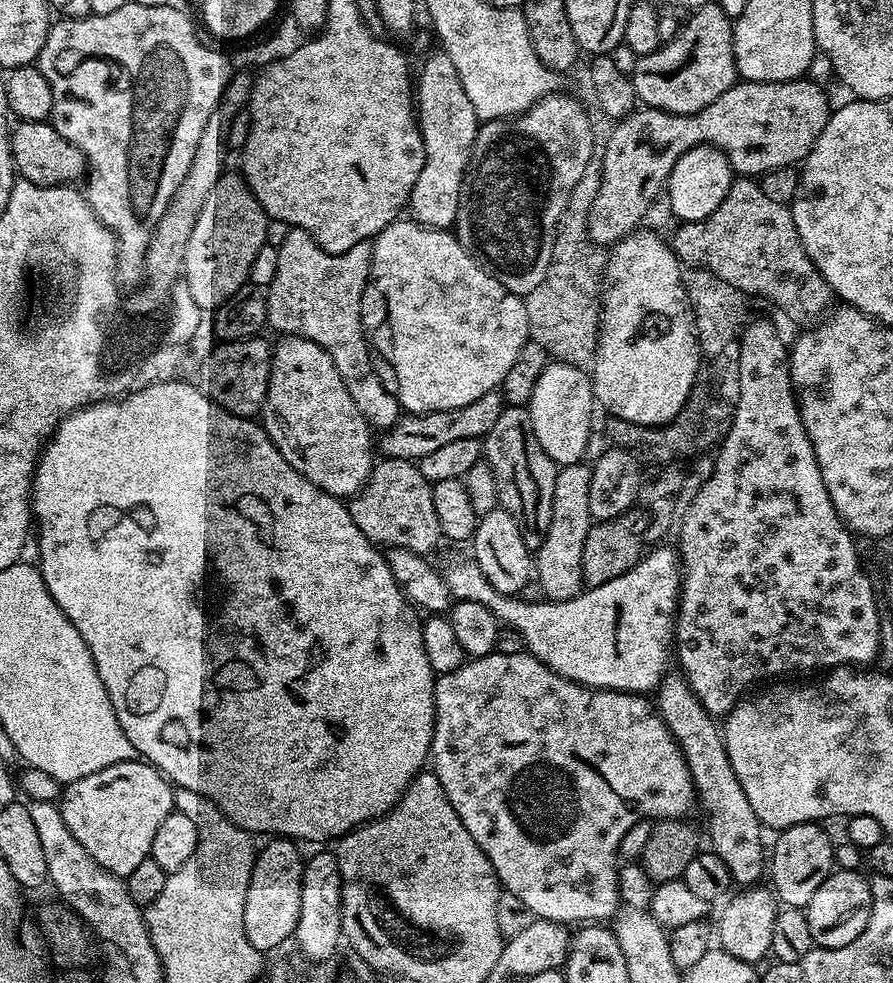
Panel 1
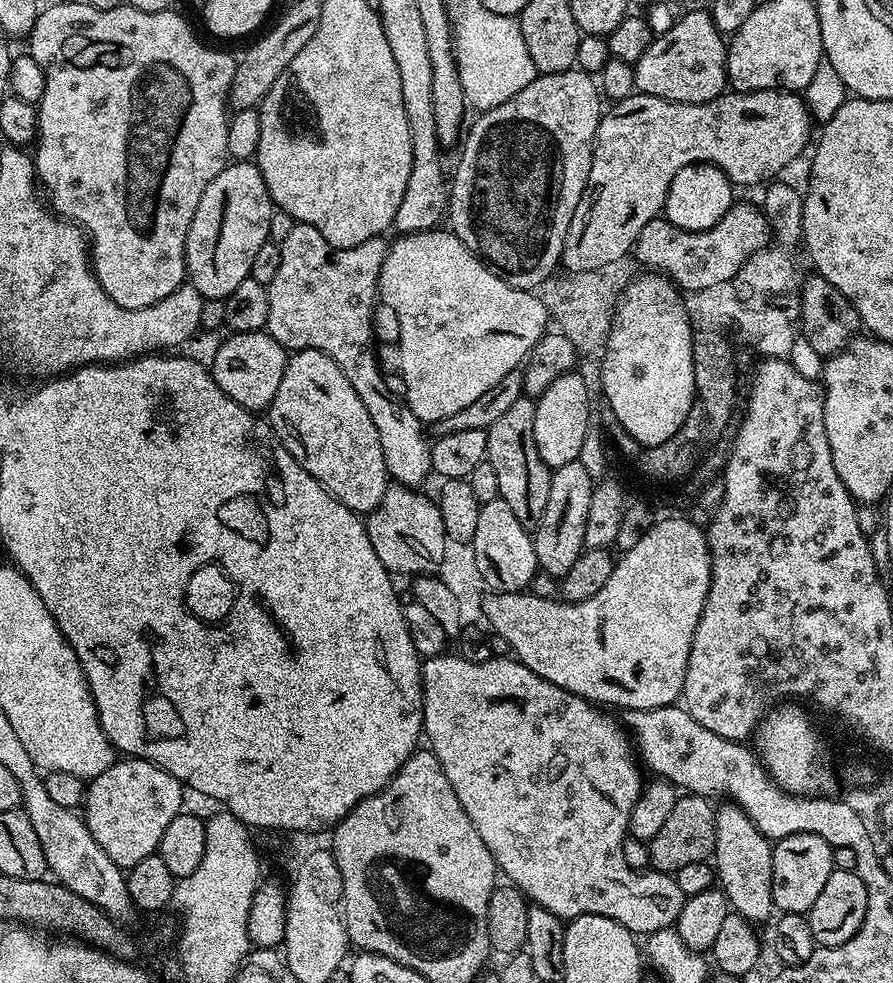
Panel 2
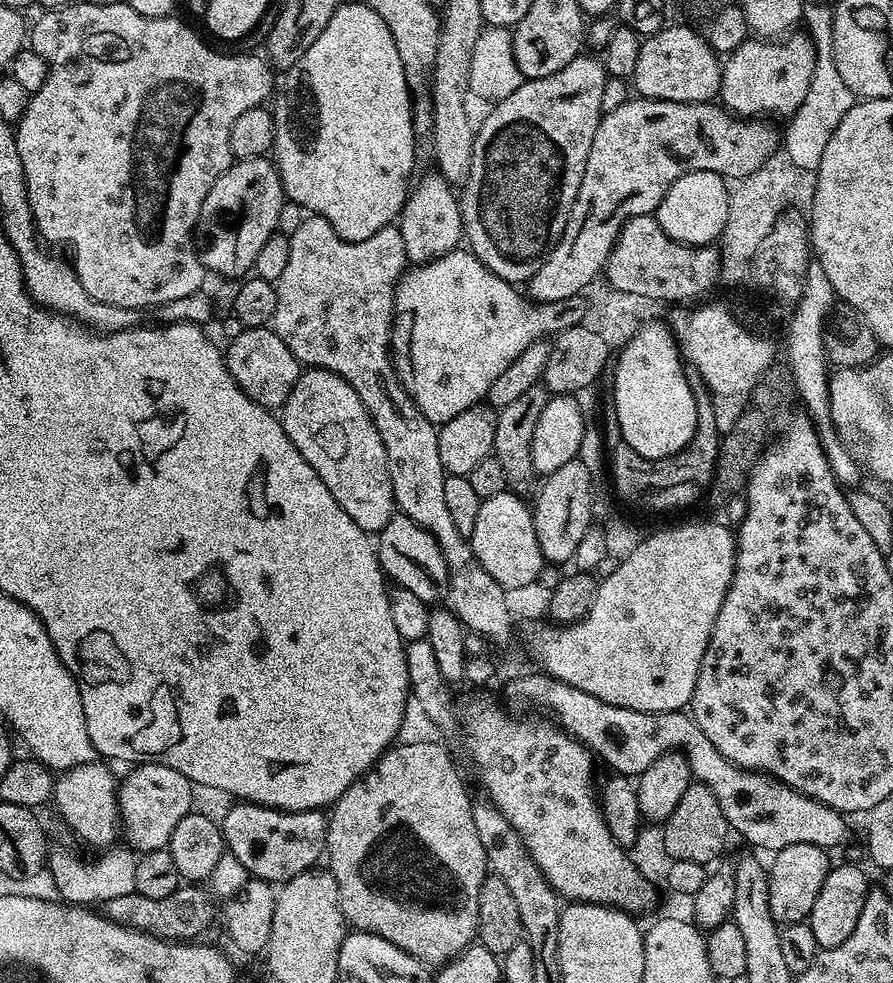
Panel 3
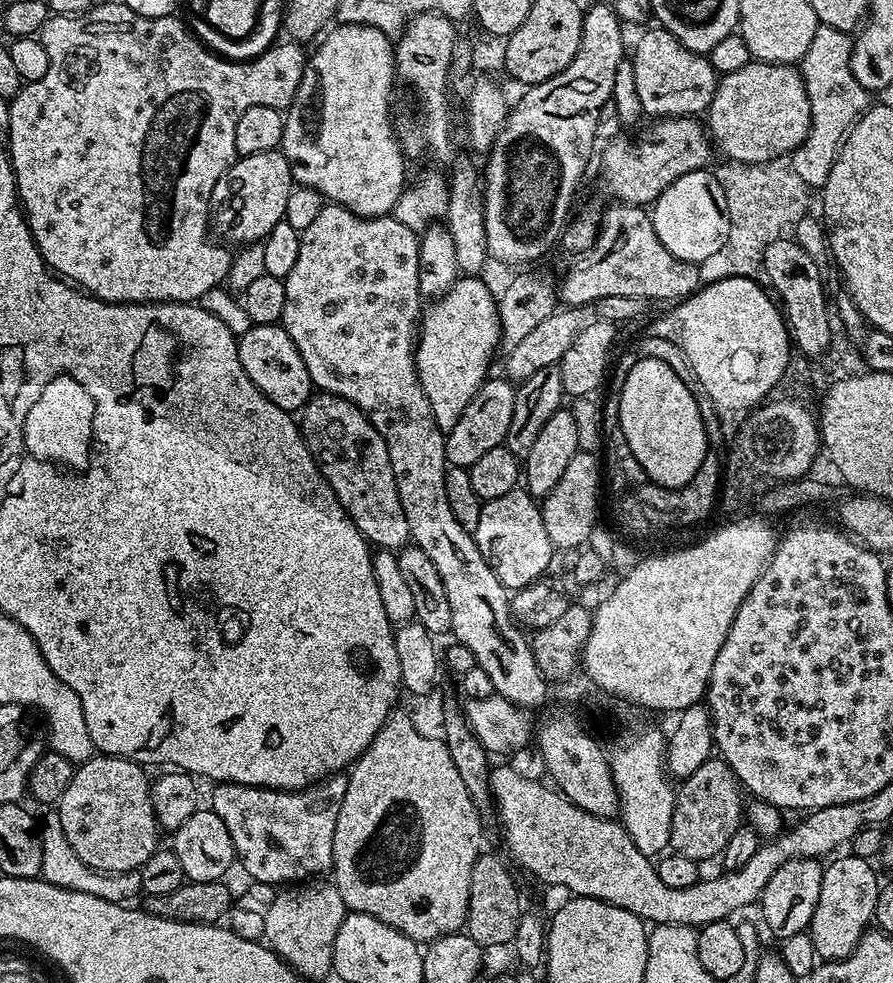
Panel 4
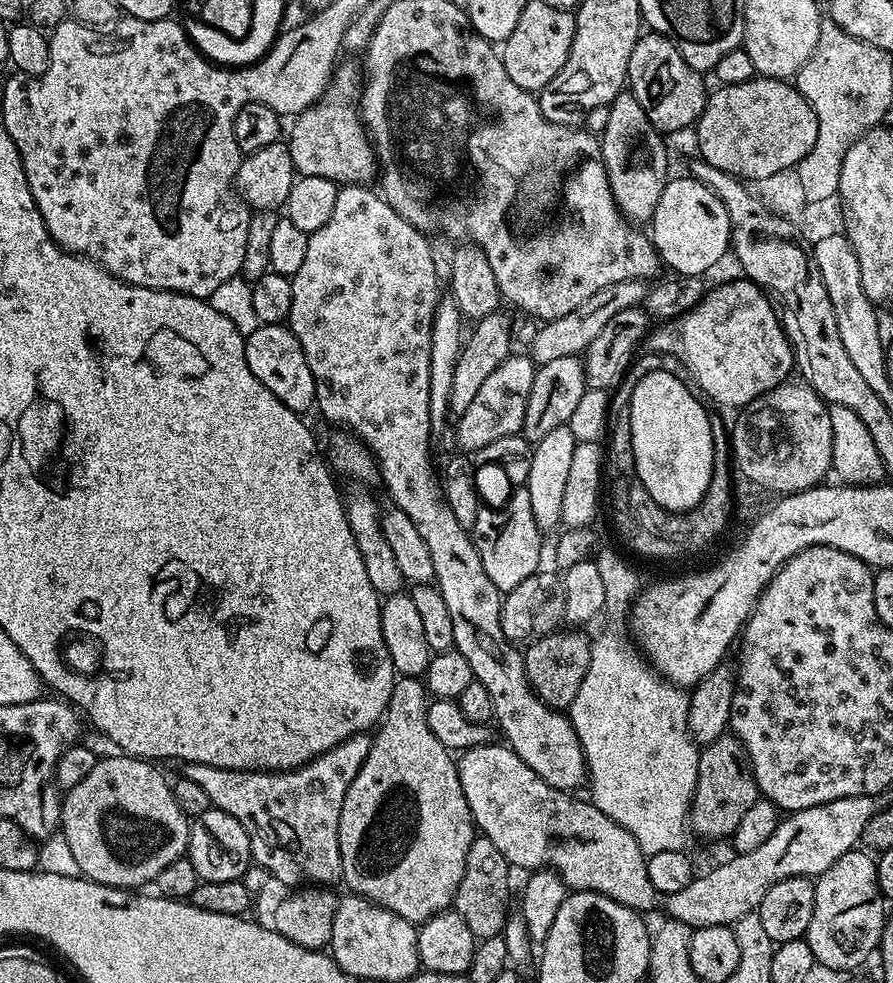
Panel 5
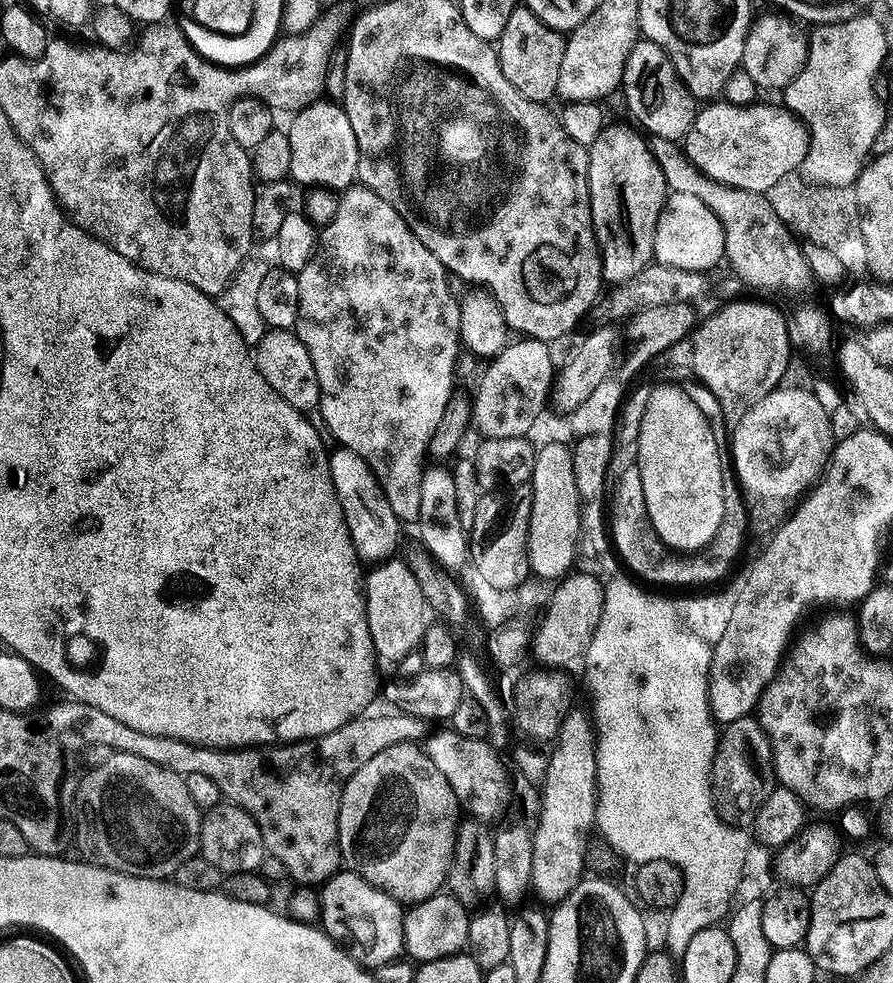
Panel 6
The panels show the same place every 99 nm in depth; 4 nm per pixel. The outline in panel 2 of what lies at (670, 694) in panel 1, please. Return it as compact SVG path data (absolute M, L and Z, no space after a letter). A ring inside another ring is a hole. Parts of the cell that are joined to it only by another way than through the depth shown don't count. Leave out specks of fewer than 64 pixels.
M721 803L716 808L716 851L714 853L714 876L728 899L731 911L759 926L763 920L773 919L772 903L772 845L750 822L750 818L736 804Z

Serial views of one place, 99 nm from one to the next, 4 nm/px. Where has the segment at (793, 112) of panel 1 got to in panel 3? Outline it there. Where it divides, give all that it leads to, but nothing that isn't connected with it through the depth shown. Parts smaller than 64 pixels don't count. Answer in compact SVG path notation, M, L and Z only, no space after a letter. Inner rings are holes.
M629 98L616 110L601 115L598 130L594 130L594 142L590 142L586 174L582 174L582 186L578 186L578 198L570 210L566 230L562 230L562 238L554 250L550 250L542 266L527 280L527 295L538 304L562 302L581 295L585 291L583 288L599 272L601 275L607 269L612 248L624 229L624 223L630 218L653 215L666 190L670 190L670 186L687 172L713 172L727 181L758 170L776 156L775 152L782 144L778 128L776 132L775 126L766 121L764 118L741 118L716 102L687 104L643 98Z

